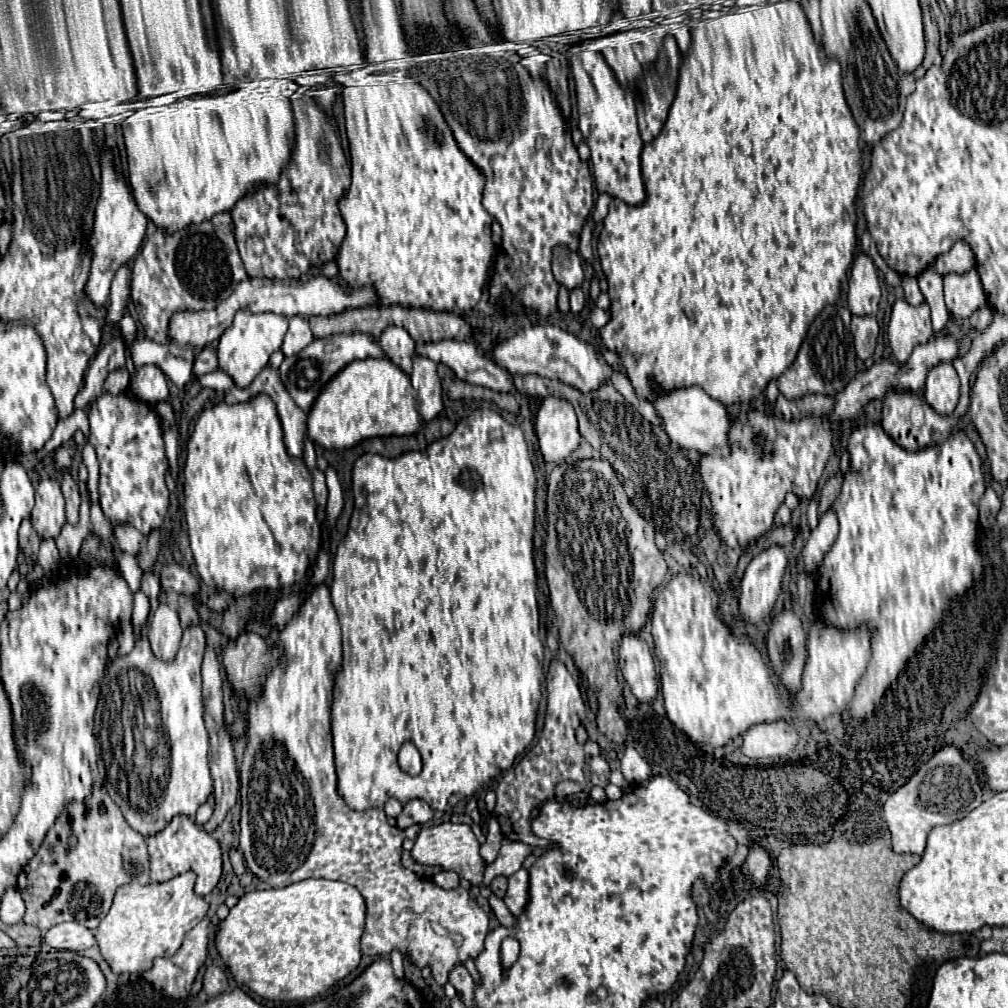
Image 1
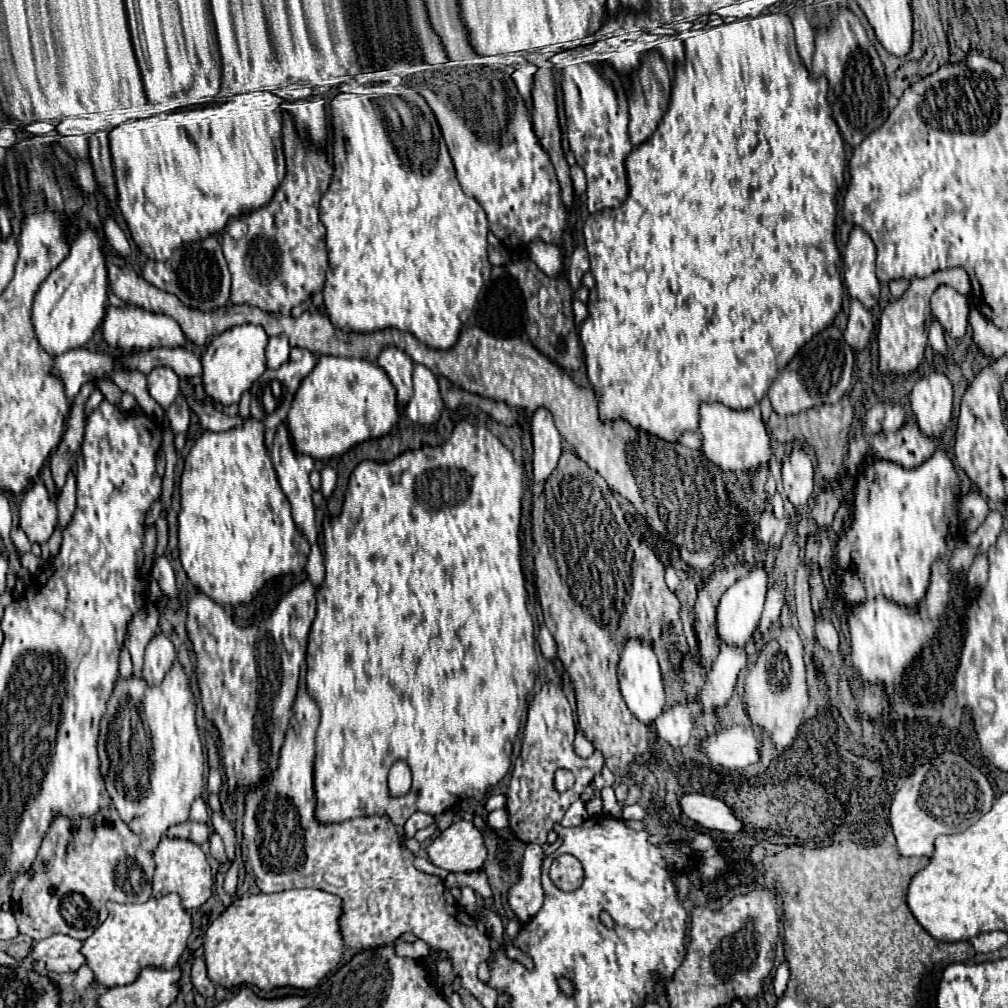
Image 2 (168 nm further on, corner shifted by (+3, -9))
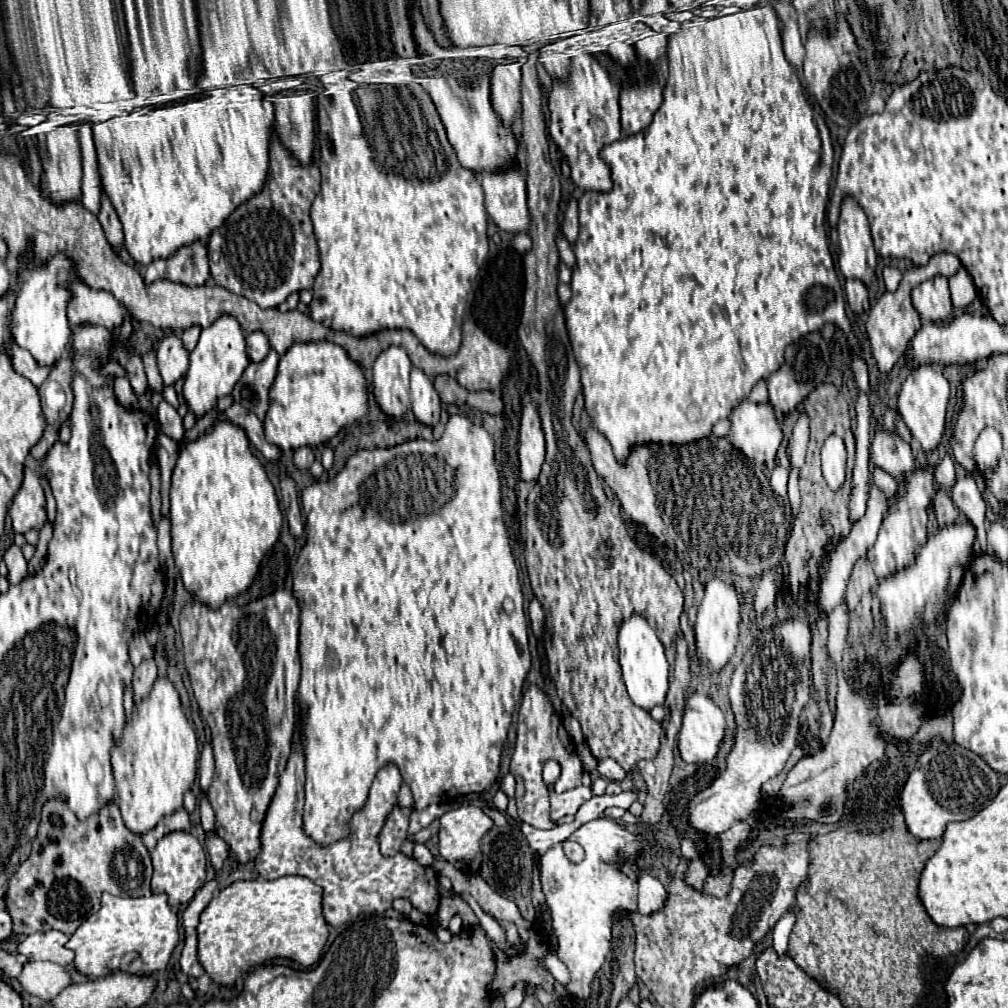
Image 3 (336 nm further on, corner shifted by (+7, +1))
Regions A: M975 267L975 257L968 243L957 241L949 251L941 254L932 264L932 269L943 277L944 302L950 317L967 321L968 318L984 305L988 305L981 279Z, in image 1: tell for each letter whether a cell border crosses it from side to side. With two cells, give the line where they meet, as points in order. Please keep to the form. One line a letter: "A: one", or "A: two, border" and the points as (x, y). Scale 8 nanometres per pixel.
A: two, border (973, 268), (964, 273), (950, 272), (942, 275)

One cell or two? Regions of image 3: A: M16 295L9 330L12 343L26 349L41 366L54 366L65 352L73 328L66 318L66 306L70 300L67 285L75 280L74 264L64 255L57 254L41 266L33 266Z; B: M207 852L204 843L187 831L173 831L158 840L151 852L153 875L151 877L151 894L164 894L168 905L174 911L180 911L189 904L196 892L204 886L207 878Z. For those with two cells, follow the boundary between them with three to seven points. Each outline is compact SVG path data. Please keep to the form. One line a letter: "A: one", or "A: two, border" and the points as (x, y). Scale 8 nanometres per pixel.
A: one
B: one

